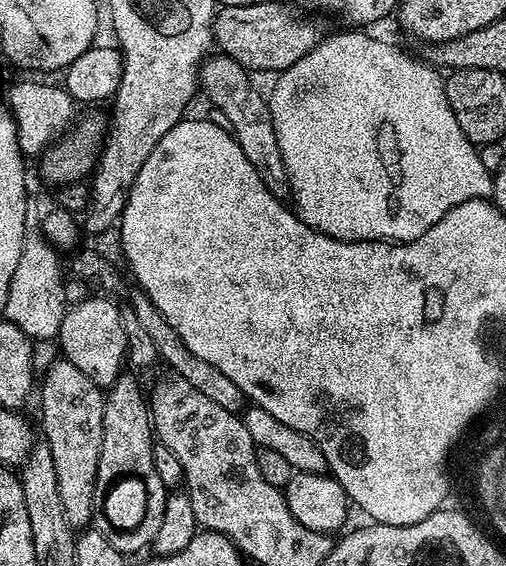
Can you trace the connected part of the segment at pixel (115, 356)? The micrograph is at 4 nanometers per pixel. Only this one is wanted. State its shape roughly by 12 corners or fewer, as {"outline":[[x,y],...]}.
{"outline":[[89,296],[67,310],[63,358],[102,389],[122,373],[118,305]]}

